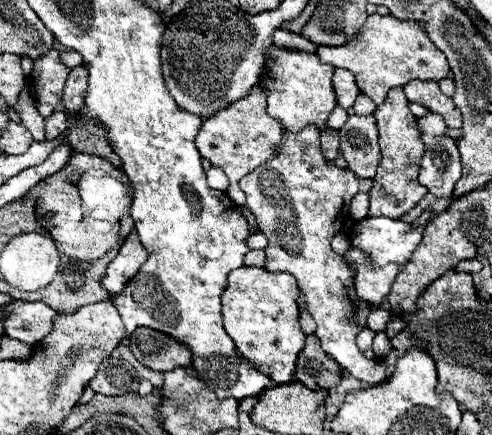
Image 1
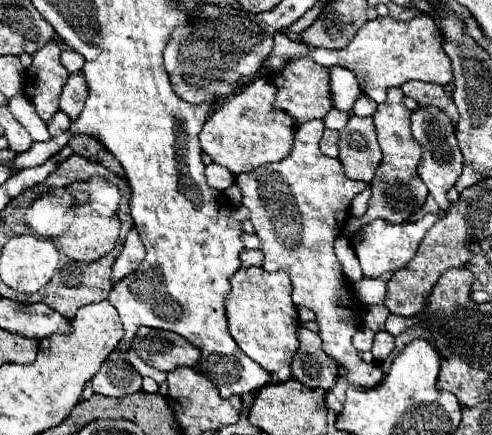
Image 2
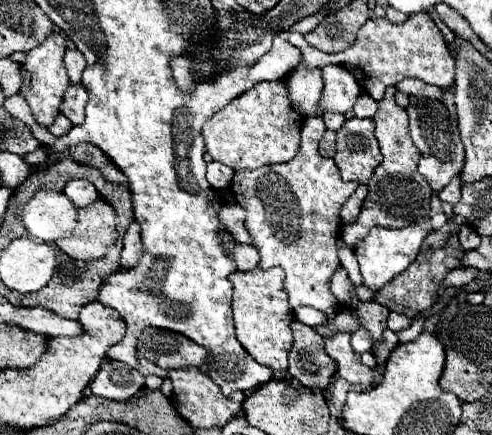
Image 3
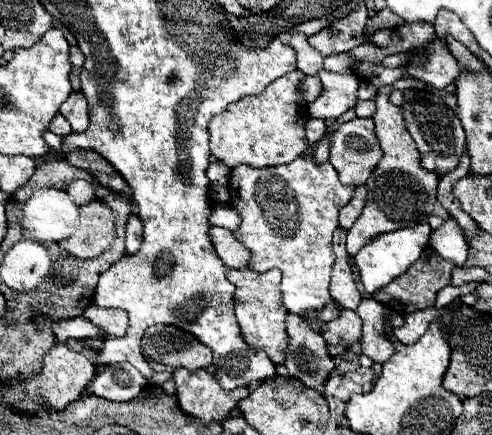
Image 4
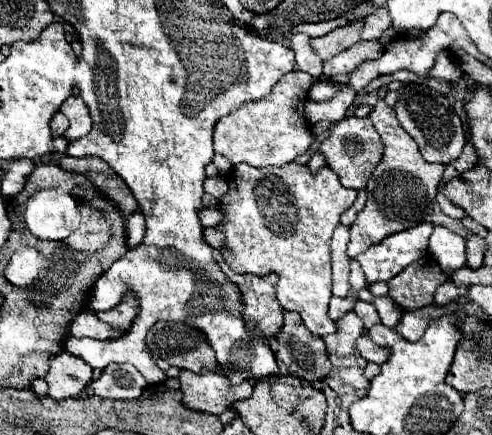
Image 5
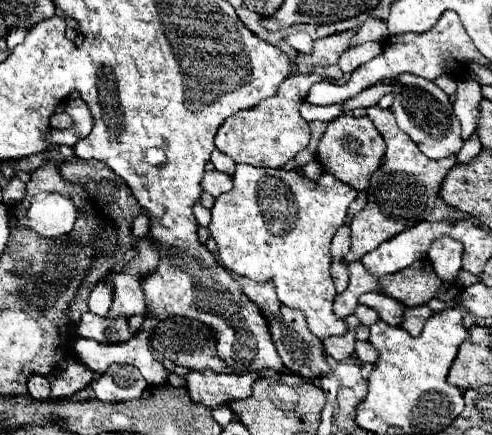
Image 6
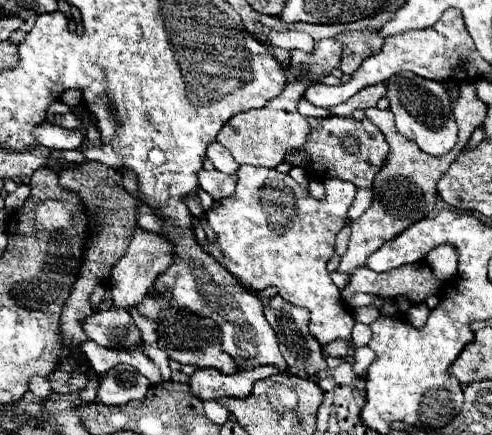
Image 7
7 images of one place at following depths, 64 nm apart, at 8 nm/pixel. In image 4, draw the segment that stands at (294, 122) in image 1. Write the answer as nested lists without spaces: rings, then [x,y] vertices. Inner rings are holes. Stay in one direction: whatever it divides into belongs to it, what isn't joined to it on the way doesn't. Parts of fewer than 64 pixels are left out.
[[[304,76],[302,82],[300,82],[300,86],[298,86],[298,92],[302,94],[304,102],[308,102],[308,104],[314,102],[320,96],[320,92],[322,92],[320,78],[318,76]]]

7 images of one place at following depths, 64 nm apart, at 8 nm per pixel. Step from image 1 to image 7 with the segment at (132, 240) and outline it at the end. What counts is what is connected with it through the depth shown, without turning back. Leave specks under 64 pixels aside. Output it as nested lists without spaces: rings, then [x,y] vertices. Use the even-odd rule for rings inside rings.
[[[146,212],[146,214],[138,216],[138,224],[136,226],[142,228],[142,230],[148,230],[148,232],[160,232],[162,220],[154,212]]]

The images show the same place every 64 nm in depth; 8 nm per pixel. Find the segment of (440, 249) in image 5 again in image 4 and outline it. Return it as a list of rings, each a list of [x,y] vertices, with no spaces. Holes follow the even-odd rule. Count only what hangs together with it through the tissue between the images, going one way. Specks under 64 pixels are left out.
[[[448,218],[444,226],[440,226],[432,238],[430,246],[444,258],[450,260],[454,266],[464,266],[468,258],[468,244],[462,240],[462,232],[454,218]]]

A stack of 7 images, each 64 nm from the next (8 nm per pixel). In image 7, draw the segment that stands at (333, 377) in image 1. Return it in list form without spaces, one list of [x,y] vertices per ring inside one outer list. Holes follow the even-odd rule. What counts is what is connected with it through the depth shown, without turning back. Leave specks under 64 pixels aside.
[[[274,296],[274,300],[268,300],[264,312],[266,312],[266,318],[268,318],[268,322],[278,338],[280,352],[282,352],[284,360],[288,362],[288,372],[306,372],[306,374],[314,376],[326,368],[322,346],[308,330],[310,316],[308,316],[308,312],[304,312],[304,308],[296,308],[294,304],[288,304],[280,296]]]

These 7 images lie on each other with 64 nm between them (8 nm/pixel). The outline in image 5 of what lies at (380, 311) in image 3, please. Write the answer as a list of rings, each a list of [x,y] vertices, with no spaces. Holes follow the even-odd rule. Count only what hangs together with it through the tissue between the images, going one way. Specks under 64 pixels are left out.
[[[358,300],[358,302],[356,302],[356,306],[354,306],[354,312],[362,318],[362,322],[364,322],[364,328],[366,328],[366,330],[370,330],[372,326],[380,324],[380,316],[378,316],[378,312],[376,312],[374,304],[370,304],[370,302],[362,302],[362,300]],[[362,336],[358,338],[358,354],[362,358],[366,358],[368,362],[376,362],[376,364],[384,364],[384,360],[388,360],[390,349],[384,346],[378,346],[370,340],[370,336]]]

